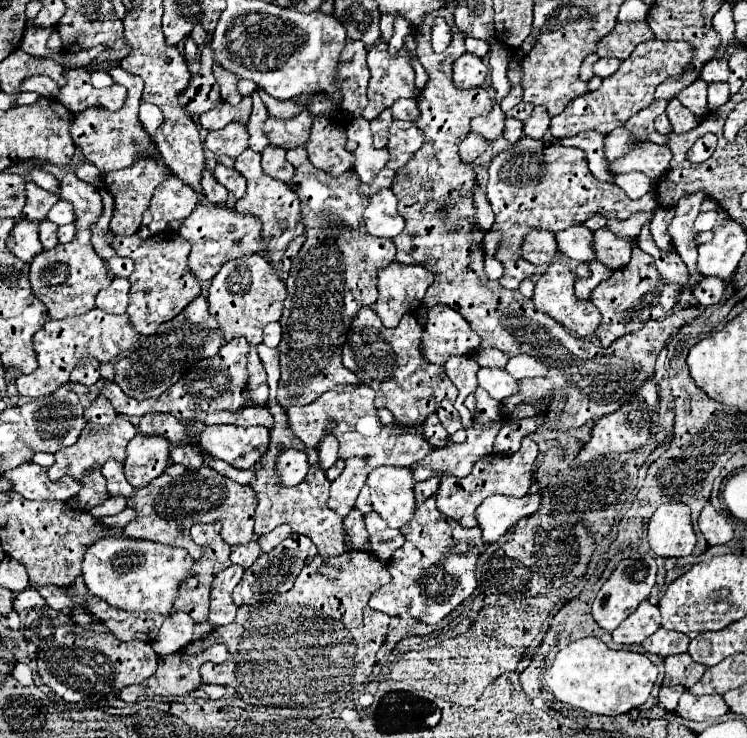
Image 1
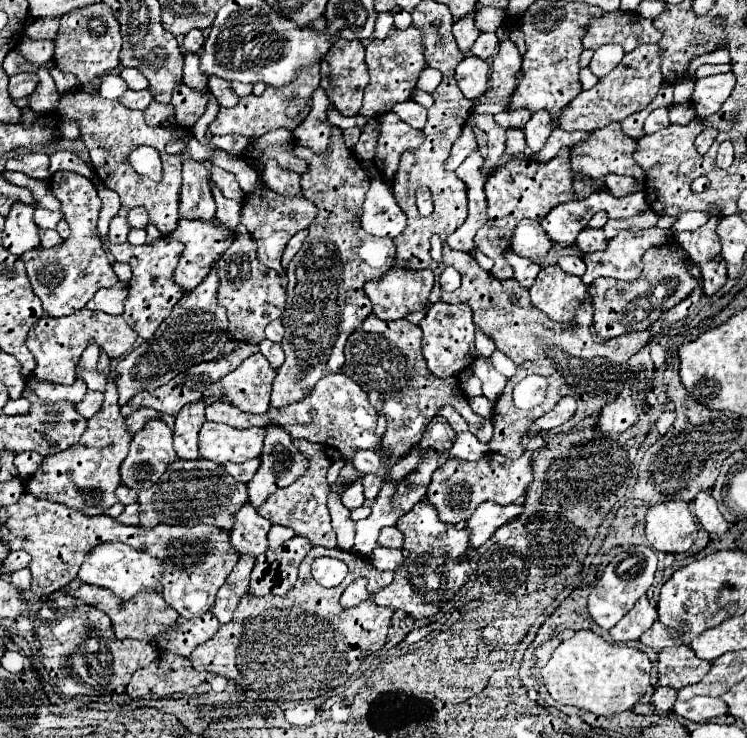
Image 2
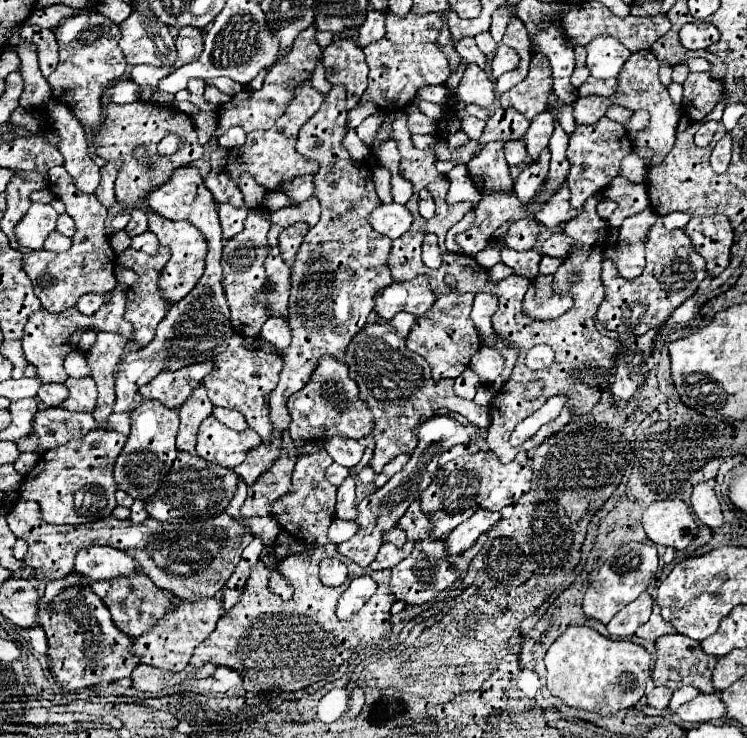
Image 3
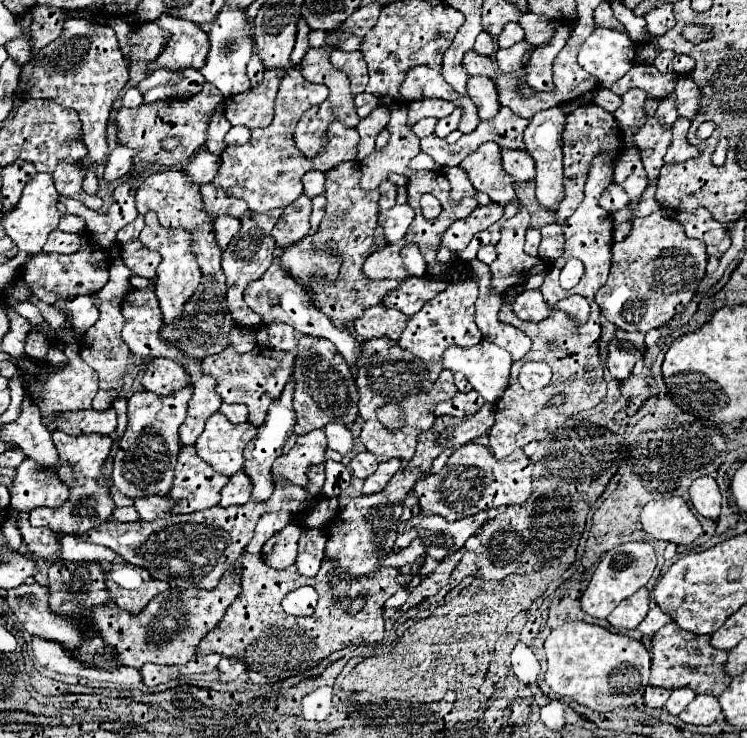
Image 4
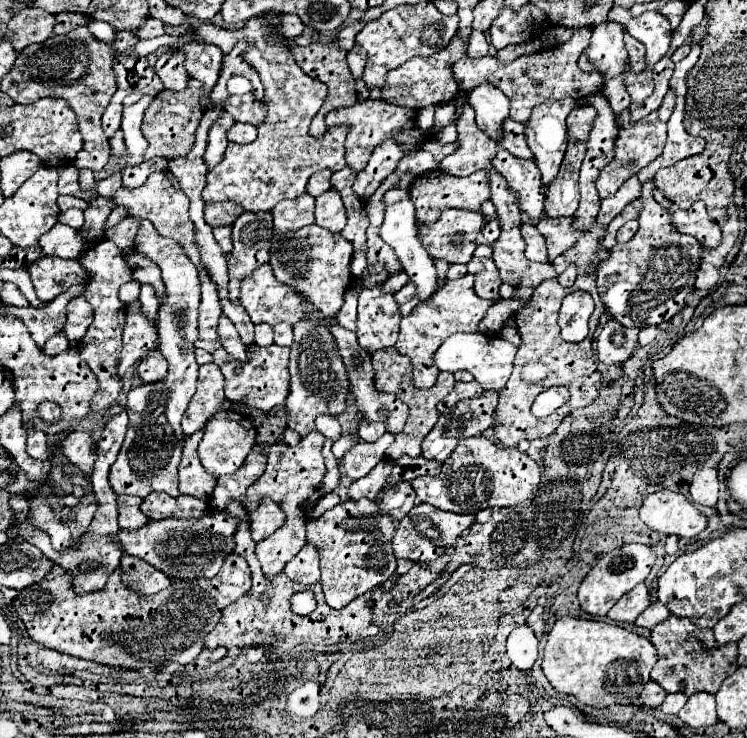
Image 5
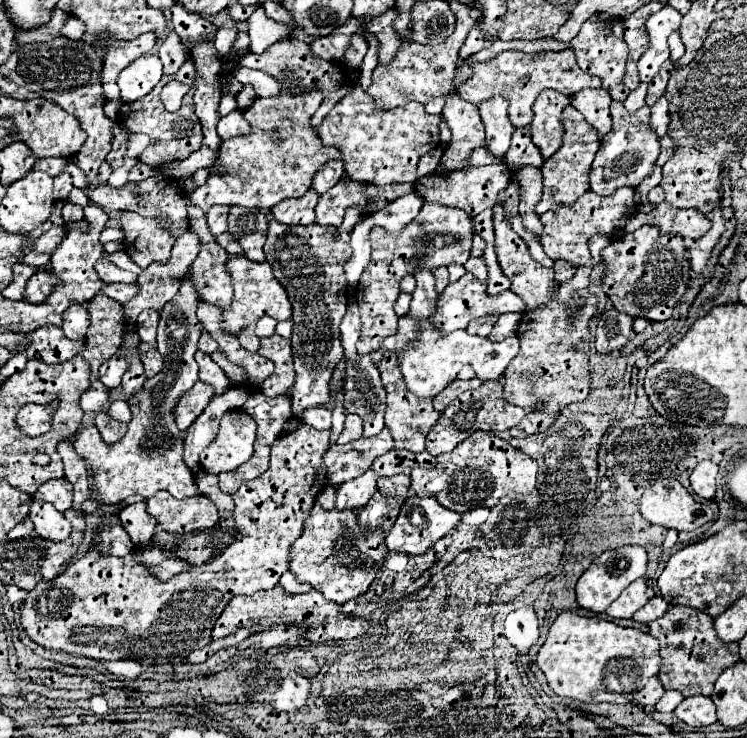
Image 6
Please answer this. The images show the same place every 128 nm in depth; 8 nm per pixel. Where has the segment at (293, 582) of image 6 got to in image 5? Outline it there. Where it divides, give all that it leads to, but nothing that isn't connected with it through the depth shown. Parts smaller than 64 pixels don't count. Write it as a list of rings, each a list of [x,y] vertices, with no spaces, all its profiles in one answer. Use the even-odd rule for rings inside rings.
[[[306,544],[302,548],[302,552],[294,560],[290,560],[286,564],[284,574],[288,578],[292,578],[294,582],[300,582],[300,584],[318,582],[320,568],[318,568],[318,552],[316,552],[316,548],[312,548],[310,544]]]

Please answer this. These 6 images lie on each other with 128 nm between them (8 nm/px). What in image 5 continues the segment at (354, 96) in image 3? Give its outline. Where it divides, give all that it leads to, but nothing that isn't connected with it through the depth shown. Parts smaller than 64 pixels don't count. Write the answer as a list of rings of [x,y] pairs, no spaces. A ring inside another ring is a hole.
[[[354,44],[354,48],[346,56],[346,62],[350,66],[352,76],[360,78],[362,72],[364,72],[364,66],[366,66],[366,52],[364,52],[364,48],[360,44]]]

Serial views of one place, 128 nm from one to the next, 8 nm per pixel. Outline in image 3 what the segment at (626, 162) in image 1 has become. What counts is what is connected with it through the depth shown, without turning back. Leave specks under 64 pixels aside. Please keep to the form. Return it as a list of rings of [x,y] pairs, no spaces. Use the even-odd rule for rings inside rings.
[[[602,116],[594,124],[576,124],[576,130],[568,138],[568,162],[570,162],[570,174],[566,178],[566,184],[572,192],[570,206],[580,208],[584,200],[600,190],[604,190],[612,178],[618,176],[620,160],[624,154],[632,150],[632,140],[628,138],[628,132],[622,124]]]

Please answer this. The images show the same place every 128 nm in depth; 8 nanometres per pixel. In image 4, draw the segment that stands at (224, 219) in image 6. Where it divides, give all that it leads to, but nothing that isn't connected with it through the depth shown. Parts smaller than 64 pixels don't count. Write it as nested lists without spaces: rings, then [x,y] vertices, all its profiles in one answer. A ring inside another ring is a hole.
[[[204,184],[200,188],[200,192],[202,192],[204,210],[206,210],[206,214],[212,220],[220,218],[220,216],[242,218],[242,214],[248,210],[244,200],[236,200],[232,196],[224,196],[224,192],[220,192],[220,188],[216,188],[216,184]]]

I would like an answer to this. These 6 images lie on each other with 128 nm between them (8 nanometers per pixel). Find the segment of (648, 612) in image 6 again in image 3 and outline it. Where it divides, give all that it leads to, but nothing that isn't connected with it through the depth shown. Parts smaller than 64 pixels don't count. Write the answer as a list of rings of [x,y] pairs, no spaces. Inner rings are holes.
[[[654,610],[652,616],[650,616],[650,620],[636,630],[636,634],[638,634],[640,638],[648,638],[648,640],[652,640],[652,642],[658,640],[658,638],[664,636],[664,634],[670,634],[670,632],[676,632],[676,628],[674,628],[670,622],[662,620],[662,616],[660,616],[658,610]]]

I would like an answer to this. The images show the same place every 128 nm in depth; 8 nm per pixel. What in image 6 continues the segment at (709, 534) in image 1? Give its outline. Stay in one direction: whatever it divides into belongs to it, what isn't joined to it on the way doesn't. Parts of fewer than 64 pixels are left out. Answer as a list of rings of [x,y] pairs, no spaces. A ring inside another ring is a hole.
[[[712,458],[698,462],[694,472],[690,474],[692,490],[704,500],[712,500],[716,492],[716,474],[718,474],[718,464]]]

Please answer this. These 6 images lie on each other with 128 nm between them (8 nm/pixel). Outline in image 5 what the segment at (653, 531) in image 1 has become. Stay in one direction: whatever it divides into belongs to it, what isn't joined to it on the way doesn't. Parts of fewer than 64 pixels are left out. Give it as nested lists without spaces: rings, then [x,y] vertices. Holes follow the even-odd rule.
[[[674,490],[648,494],[642,502],[640,518],[652,530],[680,538],[694,538],[708,526],[708,518],[700,514],[684,494]]]

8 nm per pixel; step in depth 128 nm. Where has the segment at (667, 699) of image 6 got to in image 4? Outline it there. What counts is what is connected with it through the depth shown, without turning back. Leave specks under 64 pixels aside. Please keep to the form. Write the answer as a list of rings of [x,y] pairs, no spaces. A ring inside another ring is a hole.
[[[680,688],[680,690],[674,690],[674,692],[670,694],[670,698],[668,698],[666,704],[664,704],[664,710],[668,710],[668,712],[674,714],[674,716],[678,716],[680,710],[682,710],[688,702],[690,702],[690,690],[688,690],[688,688]]]

